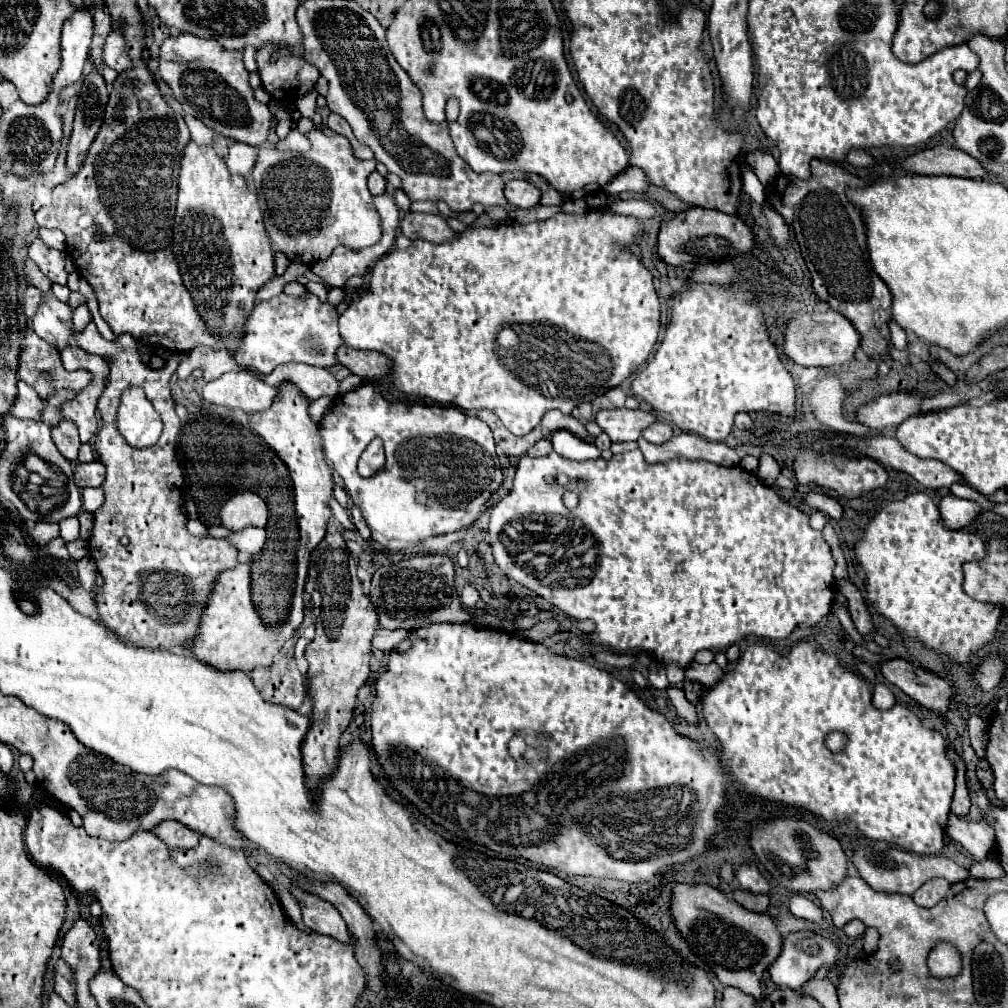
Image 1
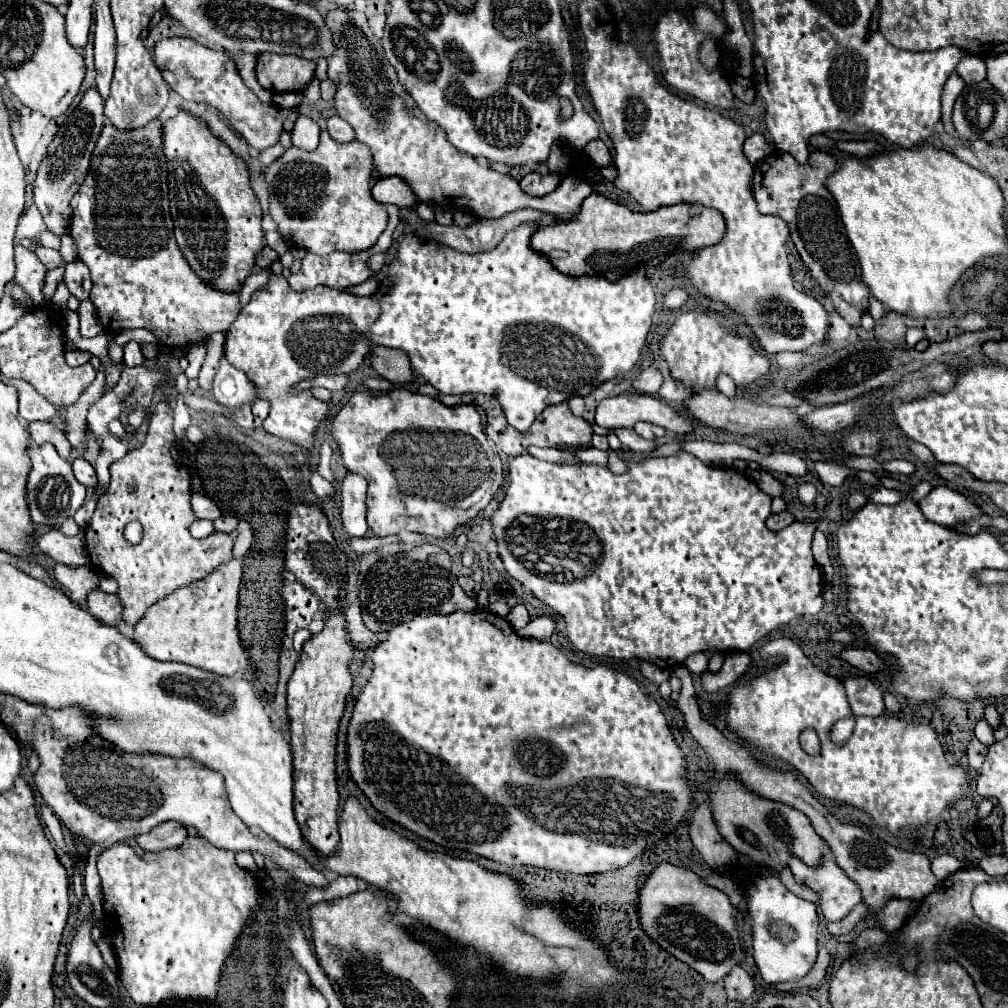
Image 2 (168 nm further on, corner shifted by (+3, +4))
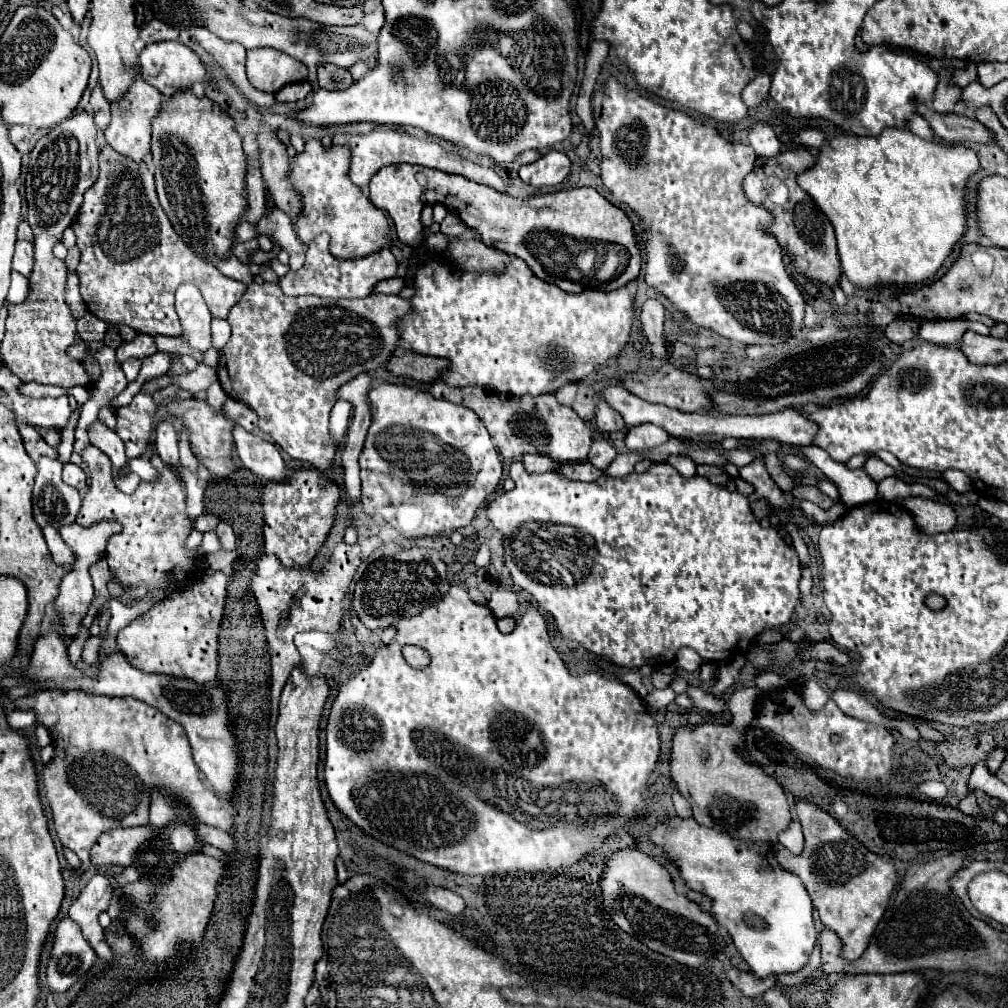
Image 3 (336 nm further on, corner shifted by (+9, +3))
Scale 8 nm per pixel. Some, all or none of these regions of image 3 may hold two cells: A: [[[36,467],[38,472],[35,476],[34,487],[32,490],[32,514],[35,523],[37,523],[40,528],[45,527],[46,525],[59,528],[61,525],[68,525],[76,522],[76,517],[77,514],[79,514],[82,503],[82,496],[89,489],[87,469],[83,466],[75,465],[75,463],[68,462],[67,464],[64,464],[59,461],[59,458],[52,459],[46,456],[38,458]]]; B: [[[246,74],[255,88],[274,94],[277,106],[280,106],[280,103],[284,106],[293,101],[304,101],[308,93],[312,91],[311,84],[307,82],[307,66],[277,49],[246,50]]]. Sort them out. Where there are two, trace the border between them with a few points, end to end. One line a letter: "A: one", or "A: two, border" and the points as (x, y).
A: two, border (64, 464), (61, 469), (61, 477), (82, 495)
B: two, border (306, 80), (286, 84), (273, 93)

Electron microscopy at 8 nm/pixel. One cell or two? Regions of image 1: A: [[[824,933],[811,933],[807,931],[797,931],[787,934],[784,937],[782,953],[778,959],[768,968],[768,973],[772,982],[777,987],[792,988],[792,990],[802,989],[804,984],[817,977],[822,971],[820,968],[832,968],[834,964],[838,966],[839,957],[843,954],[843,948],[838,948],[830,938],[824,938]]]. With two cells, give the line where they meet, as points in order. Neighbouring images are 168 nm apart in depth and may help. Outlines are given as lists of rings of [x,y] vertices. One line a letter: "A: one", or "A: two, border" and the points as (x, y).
A: one

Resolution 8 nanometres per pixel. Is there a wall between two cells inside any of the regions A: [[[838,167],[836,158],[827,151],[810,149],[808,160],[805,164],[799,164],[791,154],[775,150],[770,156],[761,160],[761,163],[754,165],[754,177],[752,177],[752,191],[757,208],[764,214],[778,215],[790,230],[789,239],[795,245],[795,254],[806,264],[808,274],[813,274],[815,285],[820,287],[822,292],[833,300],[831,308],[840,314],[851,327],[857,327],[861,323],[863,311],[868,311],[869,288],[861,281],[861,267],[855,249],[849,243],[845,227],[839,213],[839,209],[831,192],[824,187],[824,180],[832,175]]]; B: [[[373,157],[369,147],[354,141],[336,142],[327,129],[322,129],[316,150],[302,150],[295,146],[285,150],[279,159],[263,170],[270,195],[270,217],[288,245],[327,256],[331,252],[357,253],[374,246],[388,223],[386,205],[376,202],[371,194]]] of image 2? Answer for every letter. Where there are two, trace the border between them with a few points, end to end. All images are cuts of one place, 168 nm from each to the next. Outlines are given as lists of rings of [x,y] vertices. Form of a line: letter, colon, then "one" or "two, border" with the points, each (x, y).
A: one
B: one

